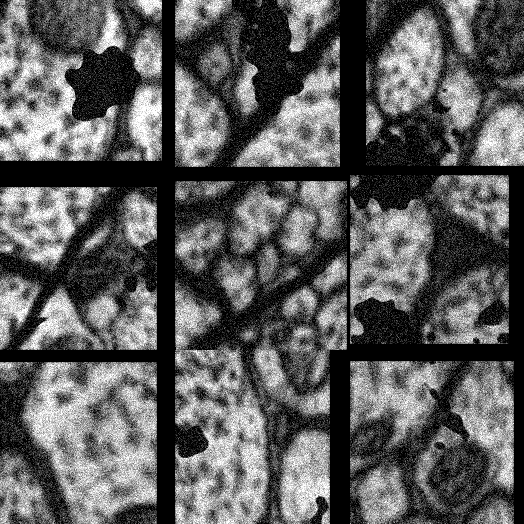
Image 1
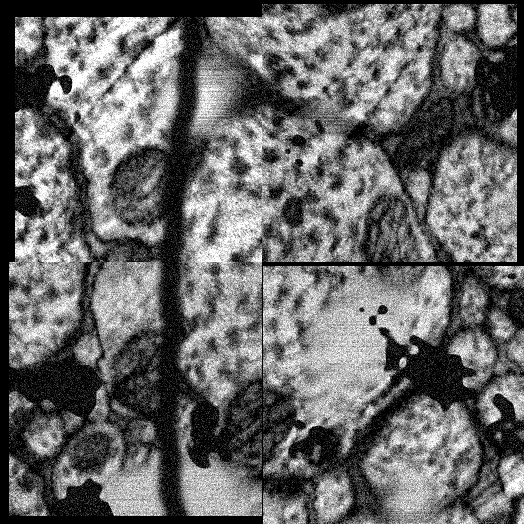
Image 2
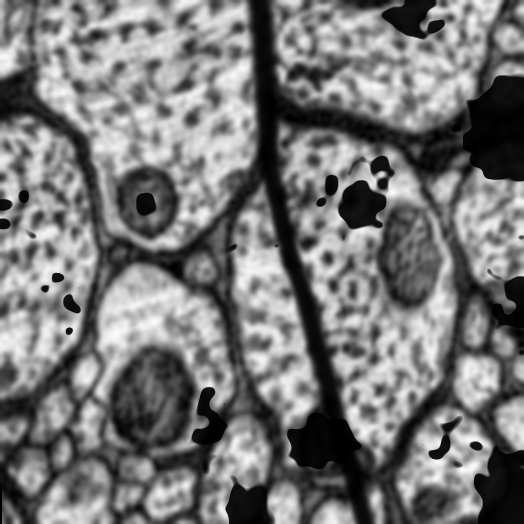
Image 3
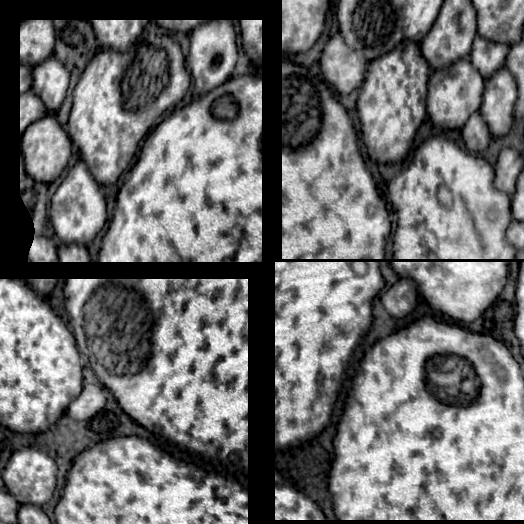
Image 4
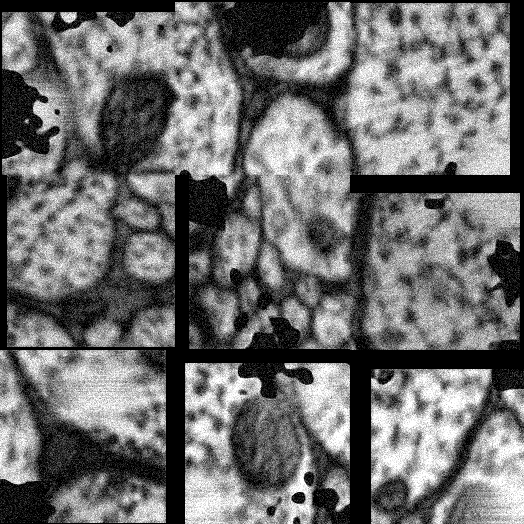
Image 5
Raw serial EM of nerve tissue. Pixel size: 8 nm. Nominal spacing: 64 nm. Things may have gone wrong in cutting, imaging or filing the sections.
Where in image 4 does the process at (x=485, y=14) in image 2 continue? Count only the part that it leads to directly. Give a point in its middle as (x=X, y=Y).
(x=0, y=504)

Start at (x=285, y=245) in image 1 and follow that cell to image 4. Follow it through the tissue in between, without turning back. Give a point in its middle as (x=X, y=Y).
(x=508, y=163)

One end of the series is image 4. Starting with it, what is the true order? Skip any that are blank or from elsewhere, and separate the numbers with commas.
4, 5, 1, 3, 2

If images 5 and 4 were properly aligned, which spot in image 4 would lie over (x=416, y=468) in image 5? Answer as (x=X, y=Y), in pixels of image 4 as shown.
(x=195, y=138)

